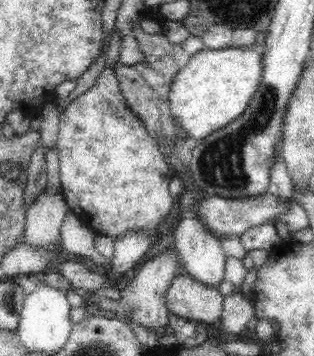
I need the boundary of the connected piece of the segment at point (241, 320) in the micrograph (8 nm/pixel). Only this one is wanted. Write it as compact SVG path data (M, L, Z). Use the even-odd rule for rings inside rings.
M236 288L224 300L224 310L221 316L224 332L228 334L240 334L254 318L254 306L251 299L247 299L239 288Z

